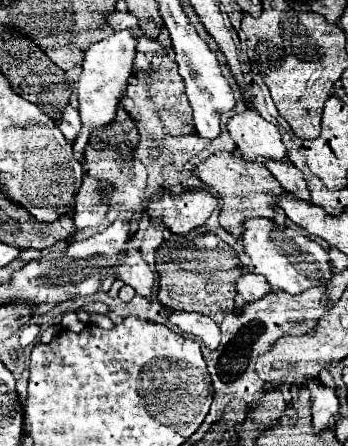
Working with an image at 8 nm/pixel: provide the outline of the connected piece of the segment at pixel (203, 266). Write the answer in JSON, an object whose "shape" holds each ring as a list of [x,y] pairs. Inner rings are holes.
{"shape":[[[193,233],[187,237],[177,237],[177,245],[163,243],[155,255],[157,259],[157,273],[161,287],[157,291],[159,301],[171,311],[195,311],[201,315],[209,315],[217,321],[223,321],[225,313],[237,309],[237,277],[243,275],[243,267],[235,251],[223,243],[217,235],[205,233],[195,237]],[[205,245],[205,247],[199,247]],[[207,245],[217,245],[207,247]]]}

